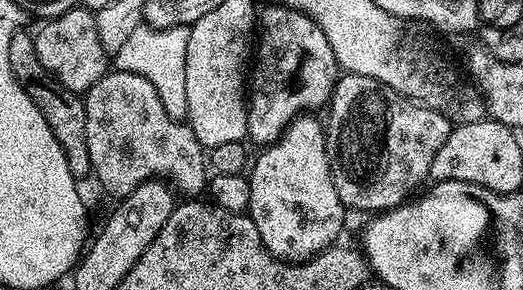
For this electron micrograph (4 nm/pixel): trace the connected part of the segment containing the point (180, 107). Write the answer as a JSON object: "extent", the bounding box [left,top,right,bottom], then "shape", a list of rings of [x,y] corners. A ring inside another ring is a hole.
{"extent":[114,24,190,119],"shape":[[[141,24],[134,28],[133,34],[118,48],[114,55],[114,66],[117,70],[129,70],[138,76],[146,76],[162,100],[162,108],[172,118],[187,119],[186,108],[186,40],[190,40],[190,29],[186,26],[175,26],[165,30],[156,30],[153,26]]]}

